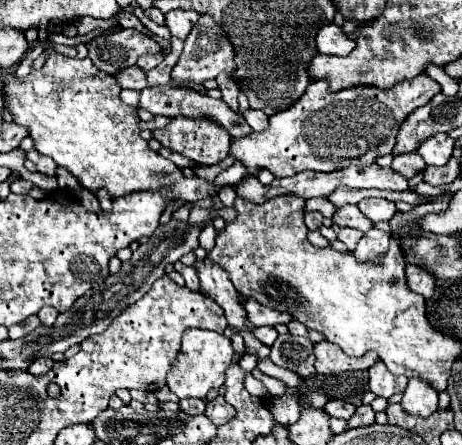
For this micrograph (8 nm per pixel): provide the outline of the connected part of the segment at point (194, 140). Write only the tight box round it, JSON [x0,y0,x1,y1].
[156,116,230,164]

